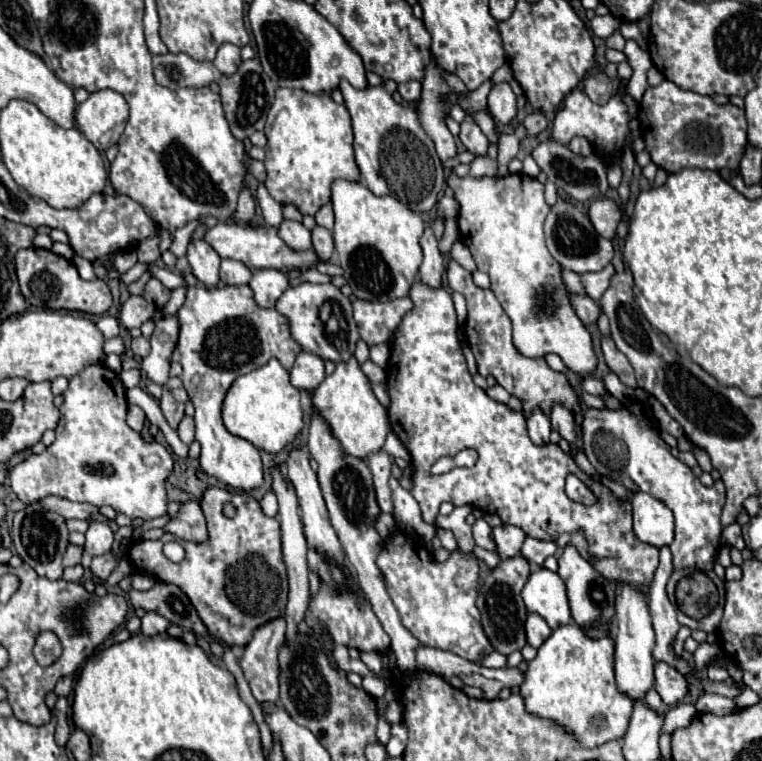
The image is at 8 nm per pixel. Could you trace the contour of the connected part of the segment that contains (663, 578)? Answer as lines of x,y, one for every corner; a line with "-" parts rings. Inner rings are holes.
670,547
660,549
660,565
654,573
654,579
648,589
648,605
652,613
652,625
656,631
656,647
652,651
656,661
664,661
672,667
676,667
682,675
690,673
690,665
684,659
676,659
674,655
674,639
680,629
680,623
676,619
676,609
670,603
666,595
666,583
670,579
672,567
672,553

